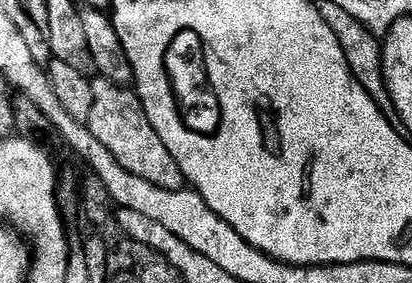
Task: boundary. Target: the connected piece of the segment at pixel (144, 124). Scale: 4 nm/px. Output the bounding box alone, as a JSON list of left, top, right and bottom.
[87,78,186,190]

